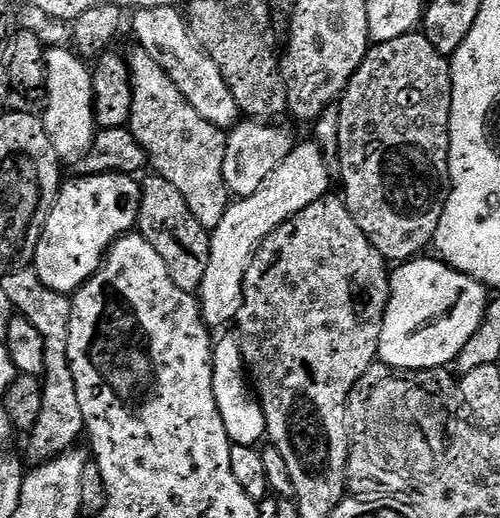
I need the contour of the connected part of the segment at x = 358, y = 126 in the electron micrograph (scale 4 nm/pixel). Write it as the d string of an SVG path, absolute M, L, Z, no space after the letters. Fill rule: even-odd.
M411 33L404 37L396 37L393 41L374 43L369 53L364 57L360 69L351 77L349 85L342 92L342 98L337 104L338 120L340 121L340 137L338 138L338 153L336 162L342 170L342 191L346 208L352 213L356 225L364 229L368 241L376 245L376 249L388 261L409 261L421 256L425 247L429 248L434 242L434 234L440 225L440 217L444 213L446 196L450 189L450 118L452 117L452 73L450 59L438 52L432 46L432 41L421 33Z

